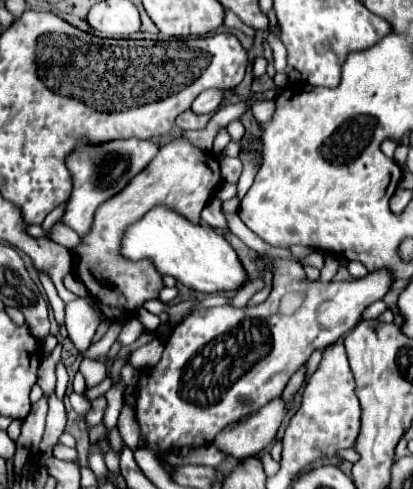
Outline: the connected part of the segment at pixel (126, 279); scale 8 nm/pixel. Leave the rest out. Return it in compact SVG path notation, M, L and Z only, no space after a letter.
M186 141L166 143L150 161L150 165L130 181L130 187L98 207L90 233L82 237L82 243L76 249L72 249L78 259L76 273L88 287L90 295L106 305L114 305L124 311L136 311L144 301L156 299L158 291L162 289L162 281L152 263L132 263L120 257L120 239L124 235L124 229L140 219L144 213L148 213L154 205L168 205L186 215L190 221L198 223L202 209L220 189L220 185L220 165L210 151L196 149Z

